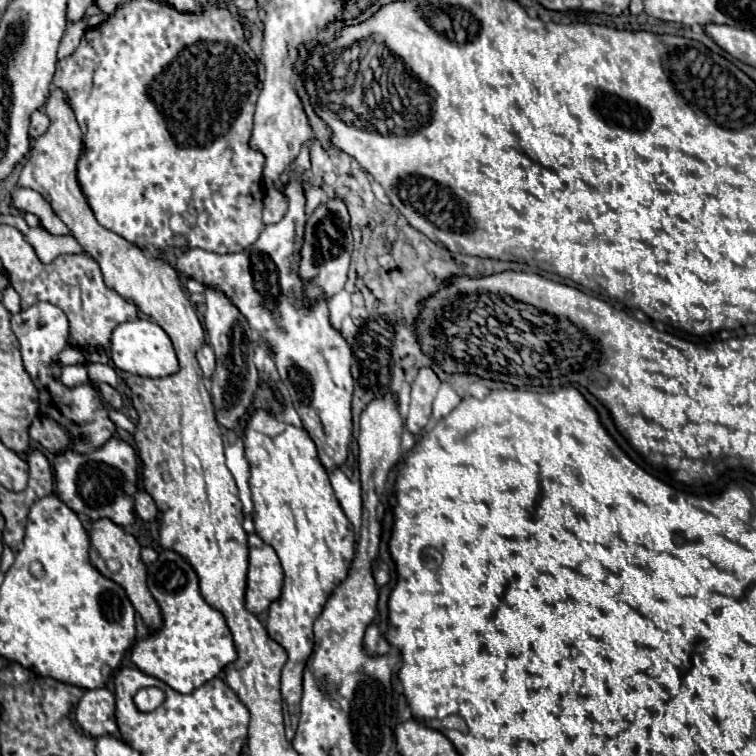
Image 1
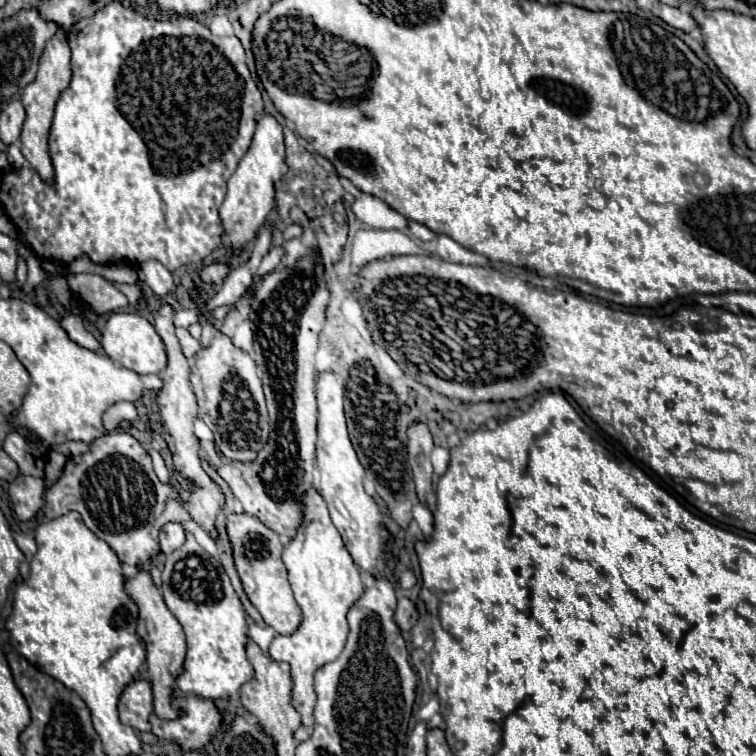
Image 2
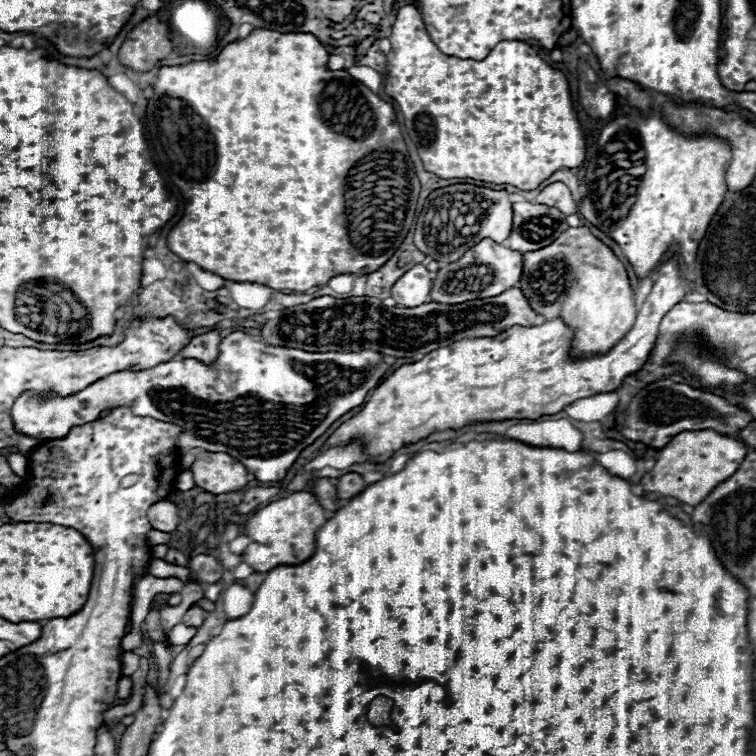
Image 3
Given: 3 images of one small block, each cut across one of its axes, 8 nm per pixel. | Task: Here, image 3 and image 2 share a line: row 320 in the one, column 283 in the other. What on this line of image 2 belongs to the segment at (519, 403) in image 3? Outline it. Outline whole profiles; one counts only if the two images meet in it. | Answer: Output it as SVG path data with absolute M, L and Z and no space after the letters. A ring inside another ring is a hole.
M308 488L302 498L302 524L296 530L296 536L290 540L290 552L286 552L286 546L282 550L282 562L288 570L294 598L302 610L302 622L294 634L276 636L268 650L270 658L284 660L292 668L292 706L302 716L302 726L294 732L298 742L308 740L312 734L312 712L316 704L312 676L320 664L336 660L336 656L340 656L344 650L344 640L348 636L348 608L360 598L360 592L364 592L358 568L346 550L340 532L328 516L326 502L314 488Z

